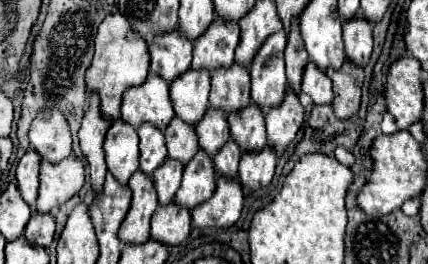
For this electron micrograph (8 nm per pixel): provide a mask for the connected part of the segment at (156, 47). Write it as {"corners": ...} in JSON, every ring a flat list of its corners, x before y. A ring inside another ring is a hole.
{"corners":[[178,30,160,34,148,42,150,46,150,74,158,74,168,84,182,76,192,62,192,44,184,40]]}

